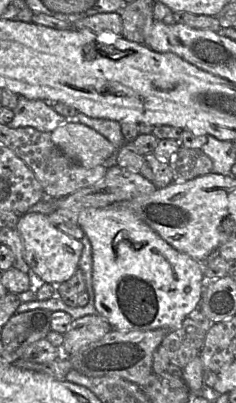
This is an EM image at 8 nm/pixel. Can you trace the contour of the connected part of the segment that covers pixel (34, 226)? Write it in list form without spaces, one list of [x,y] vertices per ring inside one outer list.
[[[27,212],[19,216],[17,229],[23,245],[23,257],[37,281],[58,285],[67,282],[78,269],[83,249],[81,240],[70,237],[52,225],[48,216]]]

